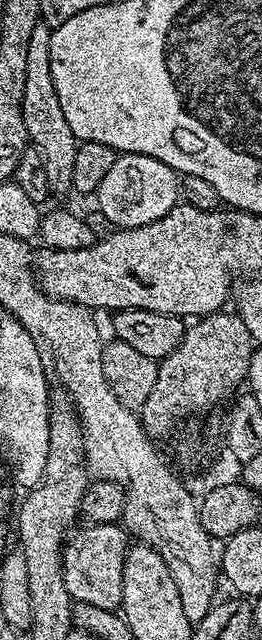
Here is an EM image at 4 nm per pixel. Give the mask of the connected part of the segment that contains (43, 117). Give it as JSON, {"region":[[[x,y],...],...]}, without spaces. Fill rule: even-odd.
{"region":[[[41,22],[30,36],[29,51],[26,52],[26,88],[22,88],[22,120],[31,145],[42,156],[46,164],[48,189],[53,195],[69,193],[72,190],[71,174],[74,172],[74,158],[78,139],[66,124],[62,104],[58,104],[58,92],[54,88],[54,76],[50,76],[50,34],[51,27]]]}

